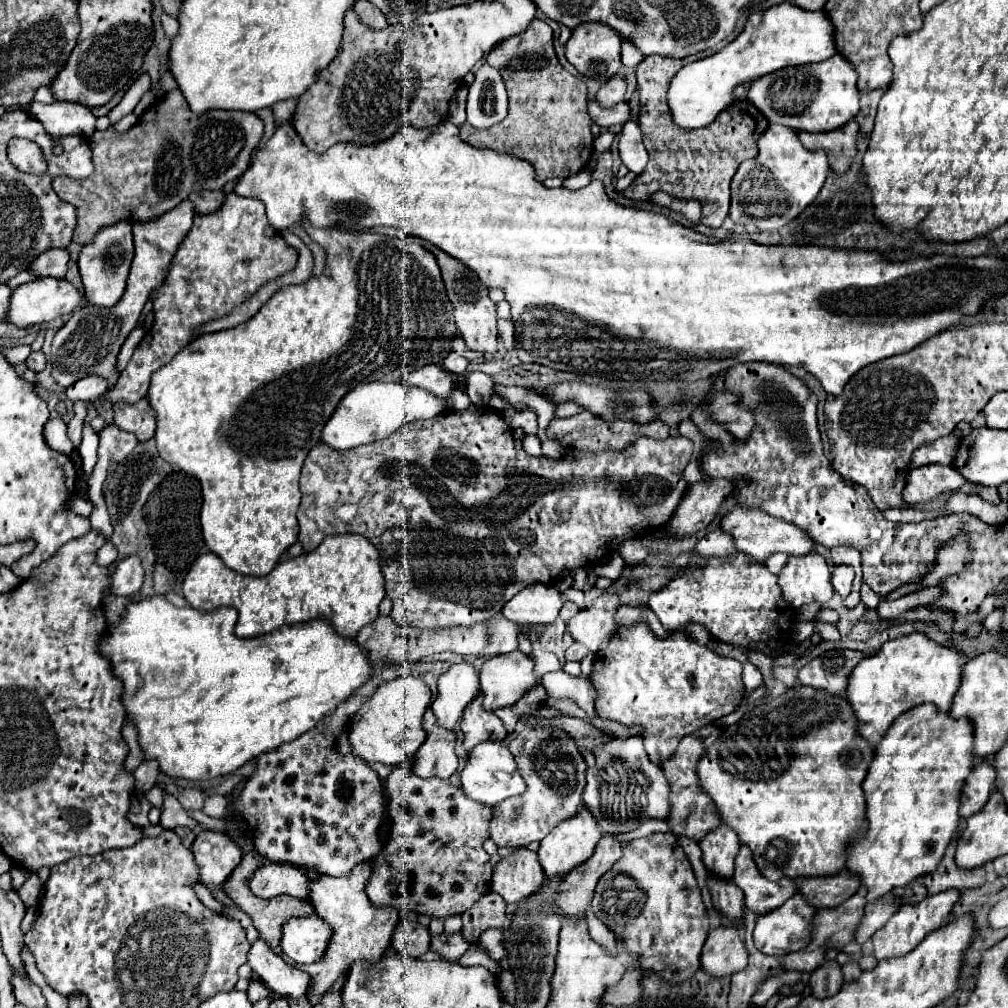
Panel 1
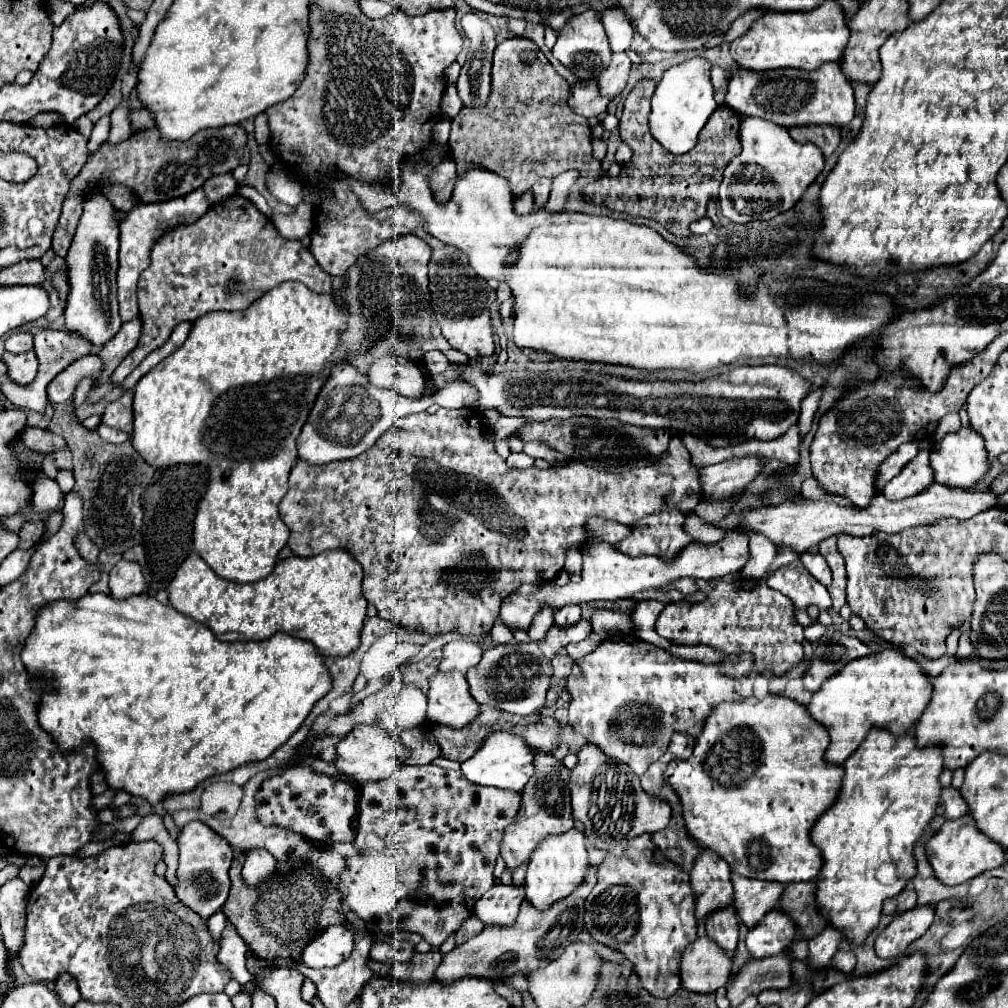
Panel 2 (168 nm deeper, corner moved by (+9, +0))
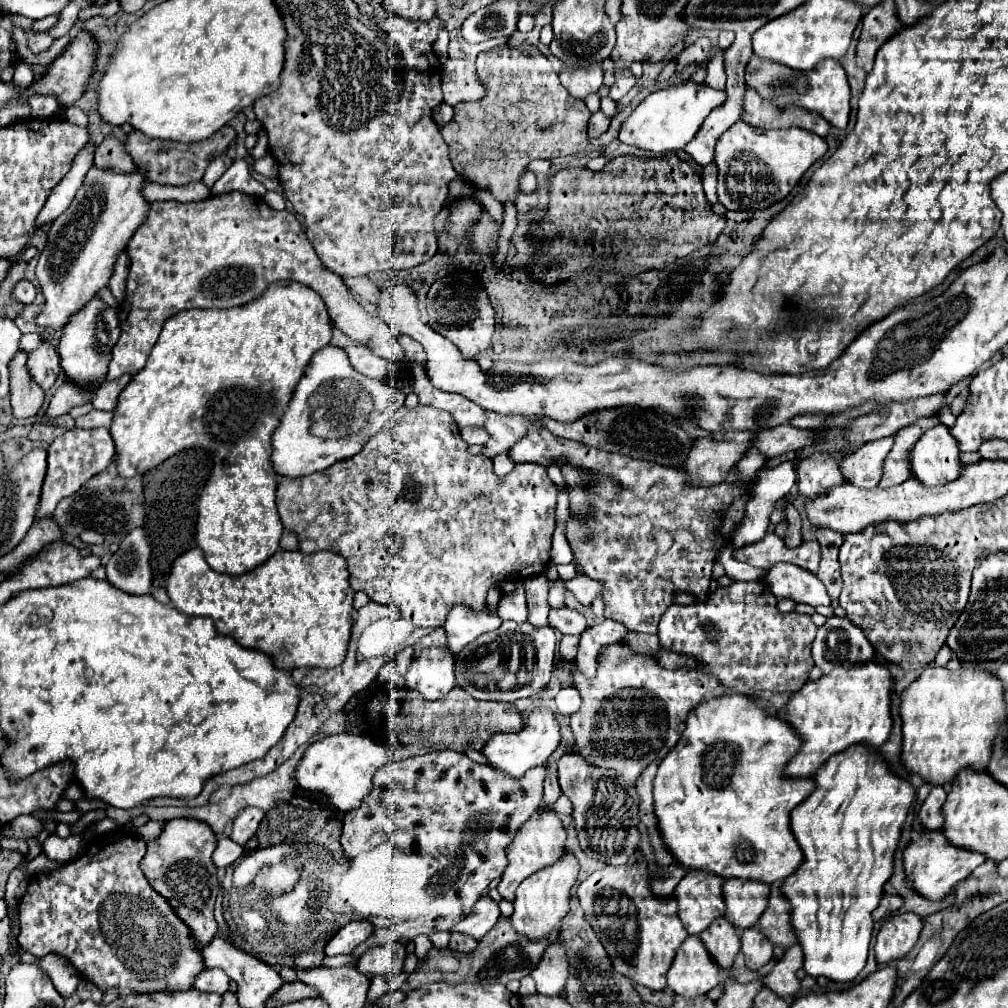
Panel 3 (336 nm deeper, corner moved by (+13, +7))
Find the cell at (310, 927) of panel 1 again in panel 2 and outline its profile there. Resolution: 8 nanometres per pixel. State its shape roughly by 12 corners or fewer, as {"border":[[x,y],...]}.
{"border":[[344,925],[320,933],[302,953],[312,969],[336,967],[354,951]]}

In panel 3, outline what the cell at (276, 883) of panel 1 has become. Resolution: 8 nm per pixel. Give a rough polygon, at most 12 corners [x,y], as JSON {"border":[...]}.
{"border":[[242,810],[232,822],[230,838],[246,846],[258,830],[264,812]]}

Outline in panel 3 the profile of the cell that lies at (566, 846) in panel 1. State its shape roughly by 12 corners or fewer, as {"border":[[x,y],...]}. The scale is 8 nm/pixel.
{"border":[[570,850],[516,890],[514,930],[554,938],[580,862]]}

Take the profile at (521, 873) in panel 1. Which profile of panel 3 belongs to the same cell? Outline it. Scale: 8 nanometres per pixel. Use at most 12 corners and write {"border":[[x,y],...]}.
{"border":[[482,896],[452,930],[480,940],[498,922],[500,908]]}

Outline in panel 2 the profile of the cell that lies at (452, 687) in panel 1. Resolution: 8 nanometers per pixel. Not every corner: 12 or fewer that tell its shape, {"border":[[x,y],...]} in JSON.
{"border":[[472,639],[444,645],[440,671],[468,671],[484,647]]}

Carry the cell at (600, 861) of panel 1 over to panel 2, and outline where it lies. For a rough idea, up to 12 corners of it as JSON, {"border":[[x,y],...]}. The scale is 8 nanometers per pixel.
{"border":[[584,885],[548,913],[522,903],[444,955],[434,979],[528,975],[580,937]]}

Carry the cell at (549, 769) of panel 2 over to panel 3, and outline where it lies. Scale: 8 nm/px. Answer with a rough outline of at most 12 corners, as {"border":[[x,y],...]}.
{"border":[[550,808],[536,810],[508,846],[498,884],[514,900],[524,878],[564,854],[566,830]]}

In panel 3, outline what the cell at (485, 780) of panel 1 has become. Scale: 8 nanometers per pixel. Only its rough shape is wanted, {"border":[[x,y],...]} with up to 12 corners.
{"border":[[548,708],[520,732],[494,734],[480,752],[512,778],[544,764],[560,744]]}

